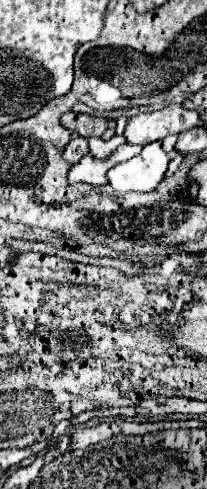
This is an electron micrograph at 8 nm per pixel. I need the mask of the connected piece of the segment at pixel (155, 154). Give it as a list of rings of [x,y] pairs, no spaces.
[[[152,142],[142,152],[126,162],[112,166],[106,172],[108,184],[116,192],[152,192],[162,180],[168,168],[168,154],[160,142]]]

